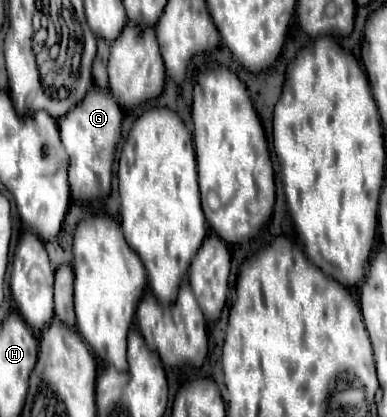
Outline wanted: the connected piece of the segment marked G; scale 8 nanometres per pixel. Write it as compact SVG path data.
M93 85L87 91L87 97L59 121L61 141L69 155L69 185L71 195L79 201L91 201L97 197L107 197L111 191L111 167L115 159L115 145L121 133L123 113L111 97L109 89Z

